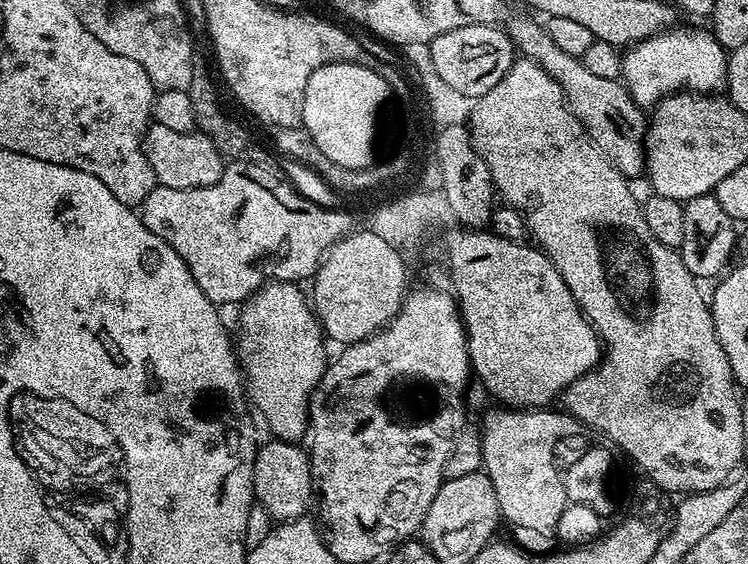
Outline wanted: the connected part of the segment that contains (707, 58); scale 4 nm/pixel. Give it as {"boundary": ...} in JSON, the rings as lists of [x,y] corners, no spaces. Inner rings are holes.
{"boundary":[[[673,26],[666,29],[664,32],[659,32],[658,34],[654,34],[650,38],[646,38],[642,42],[638,42],[637,44],[631,45],[623,53],[622,59],[620,61],[620,74],[622,77],[622,83],[625,88],[628,89],[628,93],[632,95],[634,98],[634,102],[639,104],[641,108],[648,110],[653,106],[660,103],[660,101],[665,100],[667,96],[674,96],[677,92],[695,92],[697,94],[716,94],[721,91],[728,83],[728,57],[729,53],[716,41],[714,37],[712,37],[711,31],[702,29],[700,26],[692,26],[696,28],[680,28],[681,26]]]}

